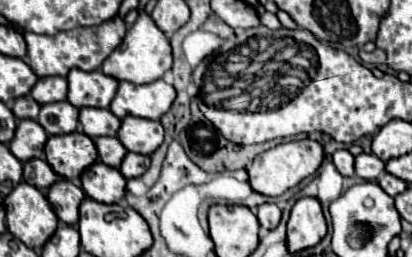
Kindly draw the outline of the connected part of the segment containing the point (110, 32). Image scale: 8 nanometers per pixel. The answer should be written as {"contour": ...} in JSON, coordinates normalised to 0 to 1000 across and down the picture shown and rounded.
{"contour":[[[291,66],[252,82],[238,105],[189,105],[170,121],[146,121],[136,136],[87,136],[63,121],[58,128],[68,175],[63,245],[92,300],[117,300],[117,292],[160,300],[175,261],[189,261],[199,276],[233,276],[243,268],[248,237],[296,167],[301,136],[306,136],[306,105]]]}

